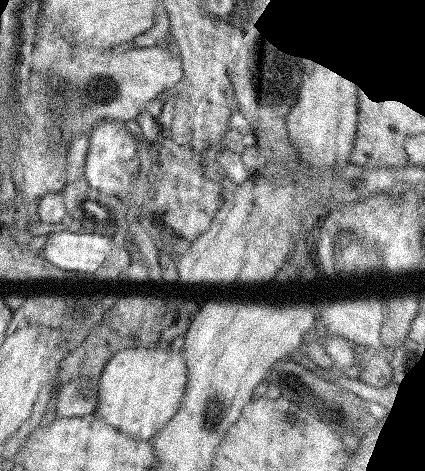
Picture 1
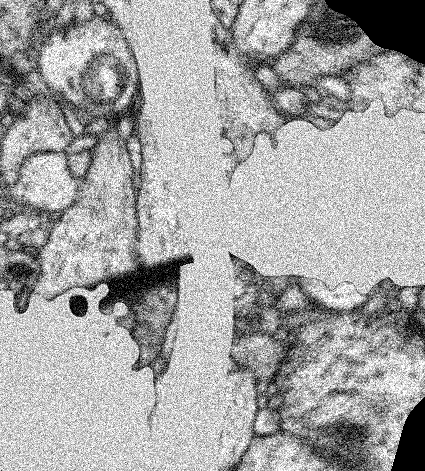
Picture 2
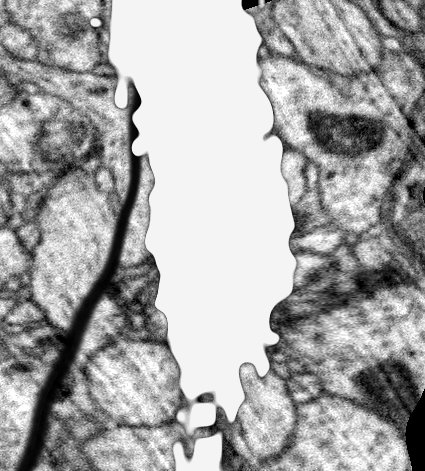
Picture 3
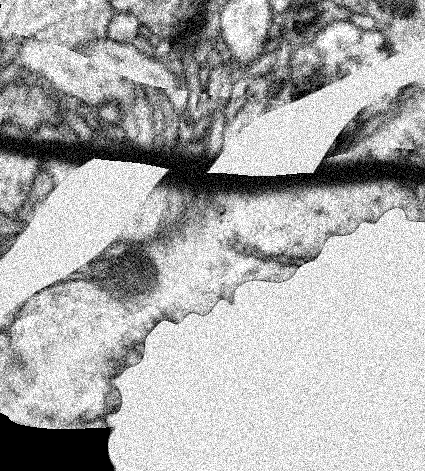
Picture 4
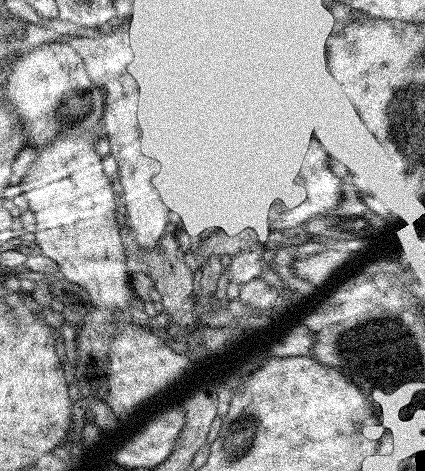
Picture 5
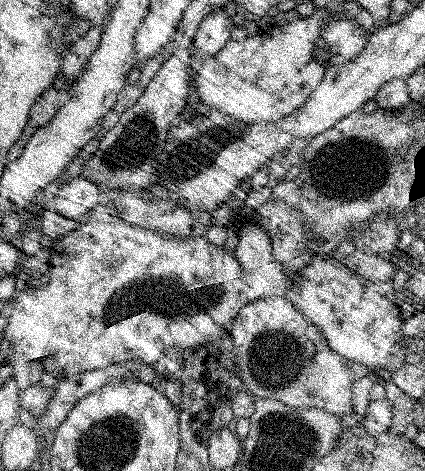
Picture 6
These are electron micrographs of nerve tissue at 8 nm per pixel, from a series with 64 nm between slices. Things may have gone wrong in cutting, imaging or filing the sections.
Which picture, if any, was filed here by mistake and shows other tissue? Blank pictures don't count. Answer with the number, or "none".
6

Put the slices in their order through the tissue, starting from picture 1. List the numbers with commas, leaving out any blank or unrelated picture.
1, 2, 3, 4, 5

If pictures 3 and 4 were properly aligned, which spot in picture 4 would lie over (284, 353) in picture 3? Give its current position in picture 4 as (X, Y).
(157, 37)

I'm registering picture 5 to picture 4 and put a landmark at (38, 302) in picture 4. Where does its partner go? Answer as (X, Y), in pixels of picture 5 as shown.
(41, 448)

